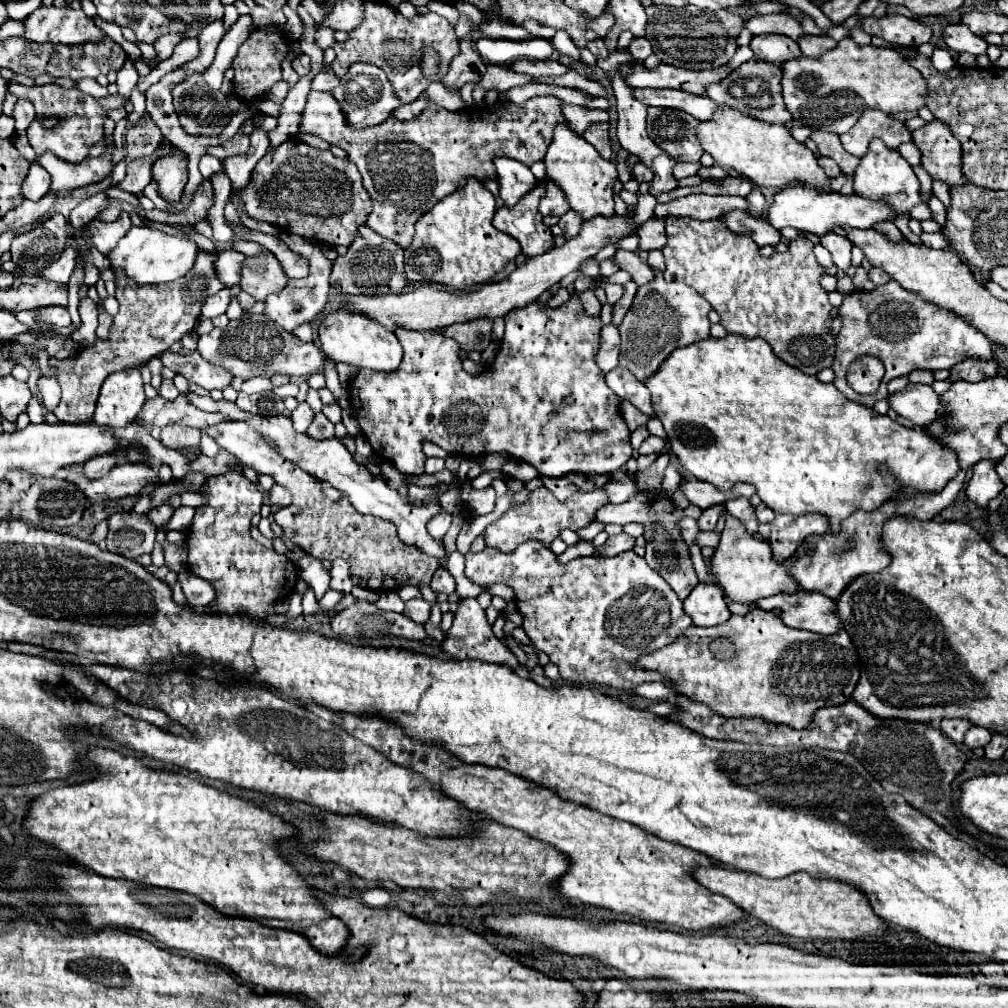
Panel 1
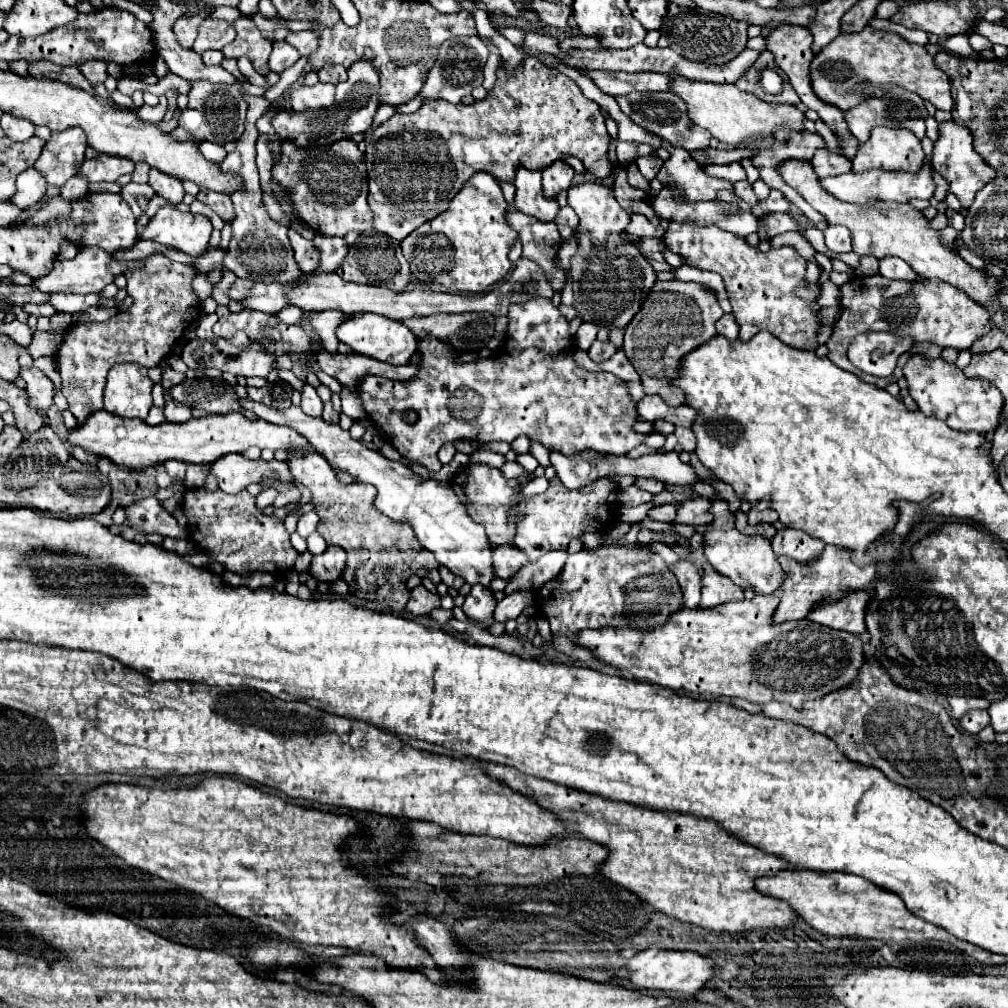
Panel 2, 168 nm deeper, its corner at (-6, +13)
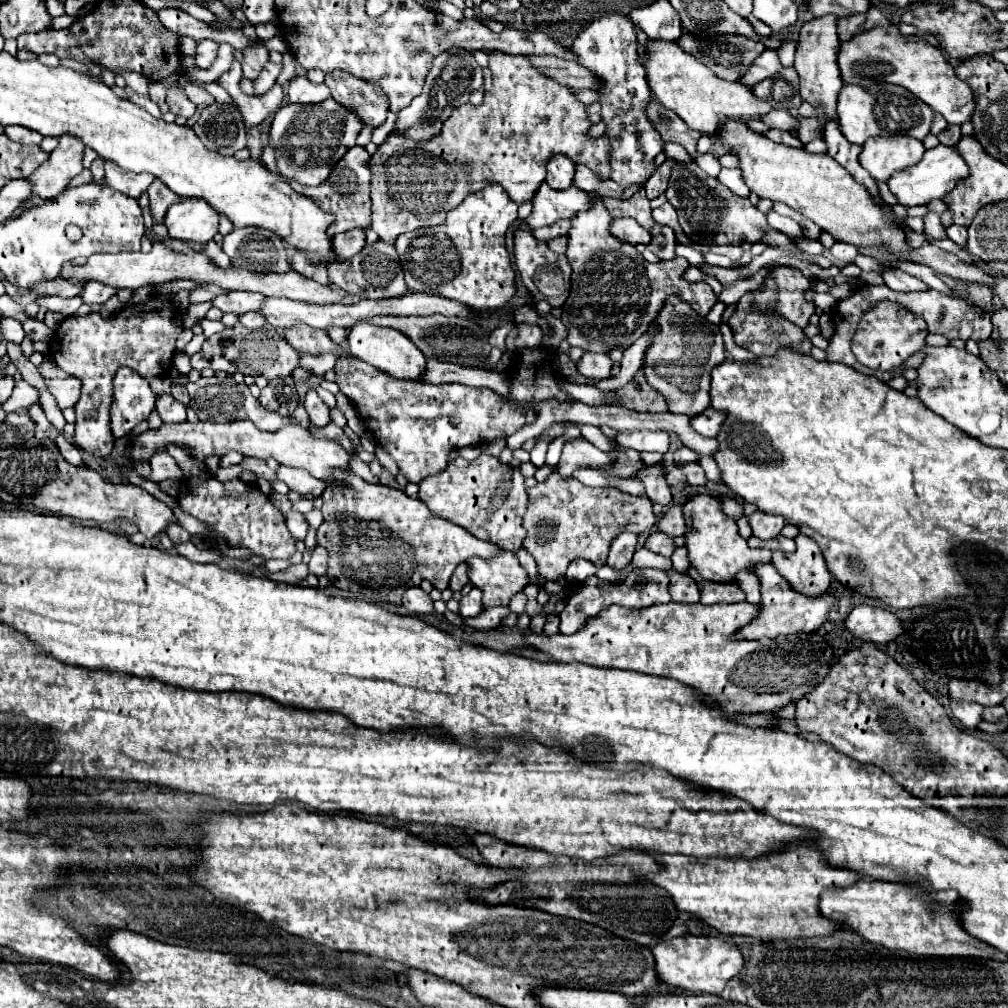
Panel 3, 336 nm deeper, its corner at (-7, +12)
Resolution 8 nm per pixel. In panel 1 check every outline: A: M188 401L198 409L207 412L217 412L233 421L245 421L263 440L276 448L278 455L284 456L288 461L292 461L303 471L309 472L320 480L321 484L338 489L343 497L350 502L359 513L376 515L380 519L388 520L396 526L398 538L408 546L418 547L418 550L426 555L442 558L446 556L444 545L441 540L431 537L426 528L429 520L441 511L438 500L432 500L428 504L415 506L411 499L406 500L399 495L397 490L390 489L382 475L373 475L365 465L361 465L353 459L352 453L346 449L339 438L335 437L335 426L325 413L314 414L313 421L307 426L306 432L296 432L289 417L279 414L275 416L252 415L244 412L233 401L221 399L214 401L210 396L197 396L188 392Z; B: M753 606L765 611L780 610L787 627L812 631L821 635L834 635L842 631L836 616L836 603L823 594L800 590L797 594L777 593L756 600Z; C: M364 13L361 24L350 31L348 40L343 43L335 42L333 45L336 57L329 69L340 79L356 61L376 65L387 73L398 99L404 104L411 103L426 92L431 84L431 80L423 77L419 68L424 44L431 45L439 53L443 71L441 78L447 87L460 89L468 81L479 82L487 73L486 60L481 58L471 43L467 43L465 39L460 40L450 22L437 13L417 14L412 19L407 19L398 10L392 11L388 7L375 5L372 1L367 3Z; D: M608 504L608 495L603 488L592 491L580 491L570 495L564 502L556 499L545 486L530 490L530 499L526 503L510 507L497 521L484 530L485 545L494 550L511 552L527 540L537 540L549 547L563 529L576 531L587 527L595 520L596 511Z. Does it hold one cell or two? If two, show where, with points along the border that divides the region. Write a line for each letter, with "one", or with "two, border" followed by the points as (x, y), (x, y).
A: two, border (306, 432), (314, 440), (334, 437)
B: one
C: two, border (460, 40), (458, 42), (458, 50), (449, 61), (447, 69), (443, 73)
D: one

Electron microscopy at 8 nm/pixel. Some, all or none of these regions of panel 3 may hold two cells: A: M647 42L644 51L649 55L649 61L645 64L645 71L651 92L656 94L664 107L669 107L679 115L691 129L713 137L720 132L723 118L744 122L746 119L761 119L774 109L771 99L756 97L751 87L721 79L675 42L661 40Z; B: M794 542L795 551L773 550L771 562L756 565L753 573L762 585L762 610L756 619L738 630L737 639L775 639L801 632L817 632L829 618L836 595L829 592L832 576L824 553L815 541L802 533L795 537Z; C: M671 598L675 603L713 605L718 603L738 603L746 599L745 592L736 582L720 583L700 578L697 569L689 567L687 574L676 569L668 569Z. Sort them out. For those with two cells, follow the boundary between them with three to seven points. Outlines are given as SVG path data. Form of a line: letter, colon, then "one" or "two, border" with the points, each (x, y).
A: one
B: two, border (770, 562), (800, 592), (808, 596), (816, 596), (823, 592), (828, 592)
C: two, border (687, 574), (696, 582), (699, 589), (699, 602)

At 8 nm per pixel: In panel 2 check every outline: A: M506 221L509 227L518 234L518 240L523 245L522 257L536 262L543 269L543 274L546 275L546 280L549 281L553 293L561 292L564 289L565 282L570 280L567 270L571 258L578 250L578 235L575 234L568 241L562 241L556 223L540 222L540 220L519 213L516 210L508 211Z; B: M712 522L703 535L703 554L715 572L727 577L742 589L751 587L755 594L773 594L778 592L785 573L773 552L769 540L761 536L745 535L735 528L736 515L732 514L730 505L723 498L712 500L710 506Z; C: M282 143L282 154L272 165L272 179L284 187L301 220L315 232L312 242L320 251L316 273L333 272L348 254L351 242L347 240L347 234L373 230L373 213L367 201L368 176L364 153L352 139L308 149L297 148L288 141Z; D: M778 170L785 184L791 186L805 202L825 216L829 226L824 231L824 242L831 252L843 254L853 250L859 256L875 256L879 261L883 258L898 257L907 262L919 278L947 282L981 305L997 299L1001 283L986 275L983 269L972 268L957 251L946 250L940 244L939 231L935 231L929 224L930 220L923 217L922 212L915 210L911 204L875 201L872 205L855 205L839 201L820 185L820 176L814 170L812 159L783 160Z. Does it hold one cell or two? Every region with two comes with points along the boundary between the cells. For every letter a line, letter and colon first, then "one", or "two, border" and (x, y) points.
A: two, border (562, 241), (557, 248), (555, 260), (561, 268), (566, 270)
B: one
C: two, border (315, 233), (330, 235), (345, 237)
D: two, border (829, 225), (839, 224), (845, 228), (850, 235), (852, 249)

